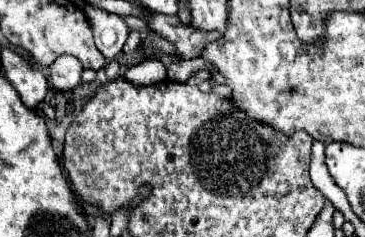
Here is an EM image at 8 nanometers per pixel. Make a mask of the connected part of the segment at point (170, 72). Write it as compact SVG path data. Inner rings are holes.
M195 57L195 59L181 59L181 61L171 63L171 67L167 69L167 79L175 81L175 83L185 83L193 73L197 73L201 69L209 69L217 72L213 65L209 65L203 59Z

